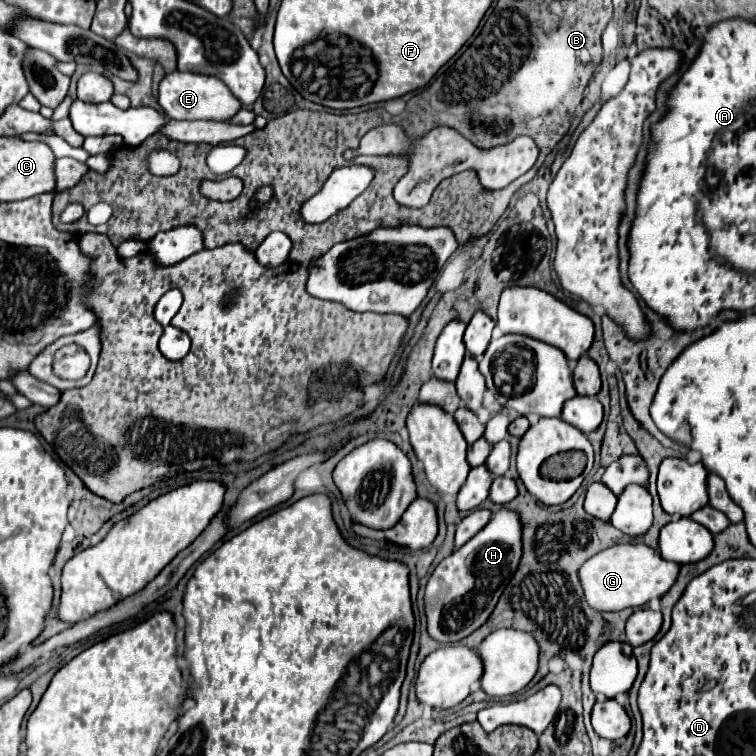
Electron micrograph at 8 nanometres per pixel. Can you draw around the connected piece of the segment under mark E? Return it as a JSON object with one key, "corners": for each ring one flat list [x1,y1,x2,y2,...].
{"corners":[[192,72,166,74,158,88,158,104,162,106,164,114,174,120,220,120,222,122,234,116,242,108,224,82,216,80,214,76,192,74]]}

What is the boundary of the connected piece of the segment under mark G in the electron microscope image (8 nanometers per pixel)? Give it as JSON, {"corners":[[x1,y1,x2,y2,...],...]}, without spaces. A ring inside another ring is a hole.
{"corners":[[618,544,610,546,596,556,588,558,580,566,580,586,584,598,590,608,598,612,618,612,624,608,638,608,650,602,652,598,660,598,670,590,678,576,680,564,666,562,646,544]]}

